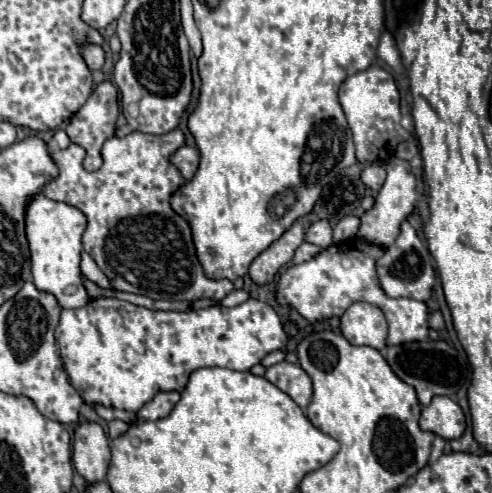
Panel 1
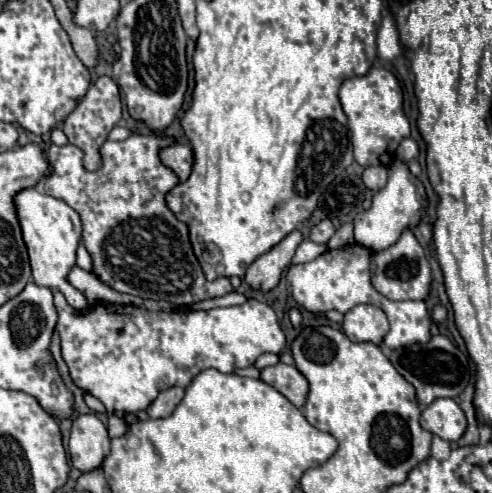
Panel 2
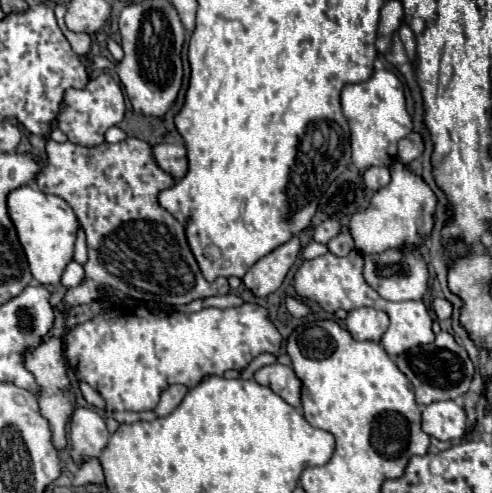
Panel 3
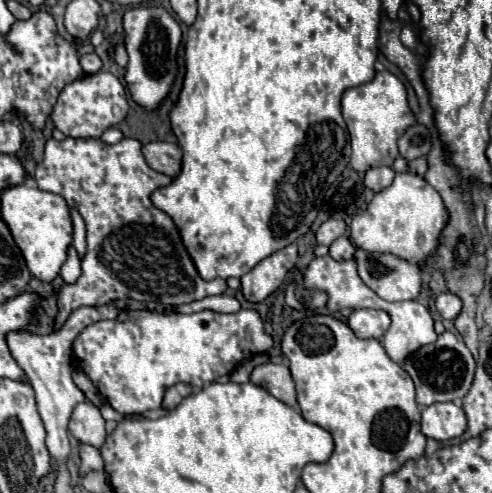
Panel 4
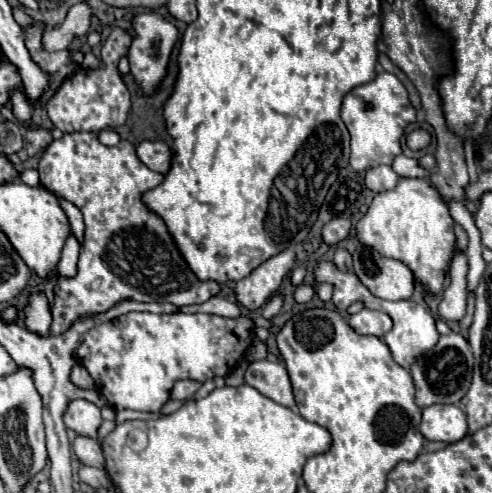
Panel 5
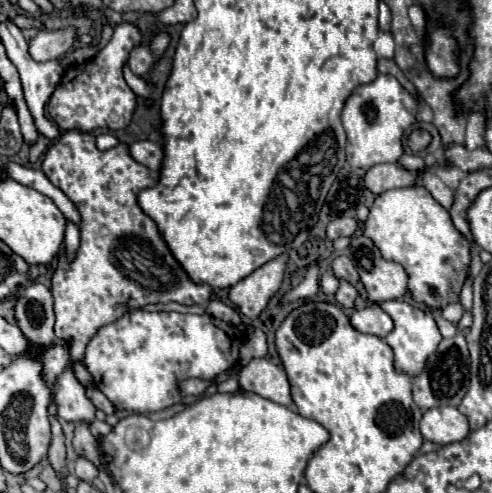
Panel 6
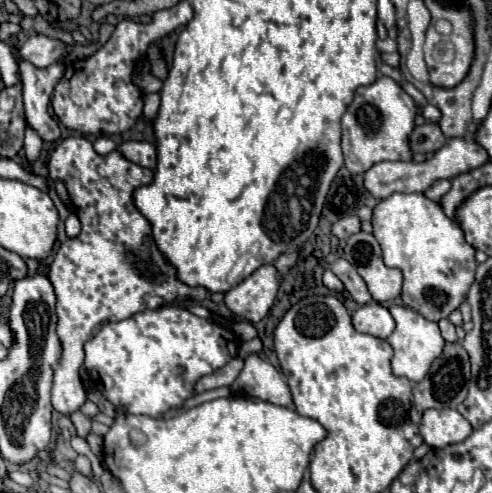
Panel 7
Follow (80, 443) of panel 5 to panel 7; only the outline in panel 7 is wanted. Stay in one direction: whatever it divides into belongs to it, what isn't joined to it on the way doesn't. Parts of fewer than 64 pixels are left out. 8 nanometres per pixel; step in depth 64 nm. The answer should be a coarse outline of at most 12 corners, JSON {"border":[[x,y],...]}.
{"border":[[74,412],[70,416],[76,434],[86,438],[90,434],[90,418]]}

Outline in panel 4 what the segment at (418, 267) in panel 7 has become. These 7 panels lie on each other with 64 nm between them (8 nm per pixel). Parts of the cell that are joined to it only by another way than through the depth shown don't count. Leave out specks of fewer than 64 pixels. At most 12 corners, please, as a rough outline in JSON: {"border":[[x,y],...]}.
{"border":[[396,172],[352,218],[356,248],[418,264],[448,214],[414,172]]}

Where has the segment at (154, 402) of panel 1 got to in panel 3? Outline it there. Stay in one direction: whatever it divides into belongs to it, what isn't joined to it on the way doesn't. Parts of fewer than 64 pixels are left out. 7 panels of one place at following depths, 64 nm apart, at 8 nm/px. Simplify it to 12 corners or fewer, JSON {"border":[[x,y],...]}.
{"border":[[168,386],[162,392],[156,416],[168,414],[182,402],[188,388]]}

